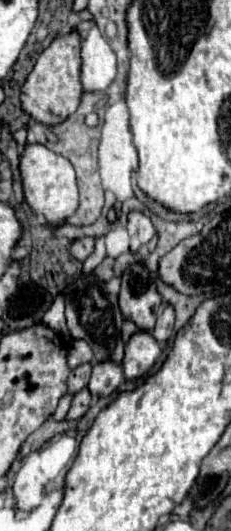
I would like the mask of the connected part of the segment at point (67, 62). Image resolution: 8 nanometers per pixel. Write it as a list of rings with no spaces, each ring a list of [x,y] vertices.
[[[73,30],[67,36],[59,36],[51,42],[47,50],[41,52],[37,58],[35,68],[27,76],[23,88],[21,88],[21,108],[25,114],[29,114],[33,120],[53,126],[61,124],[67,116],[71,116],[83,96],[81,80],[79,80],[79,68],[81,68],[81,38]]]

